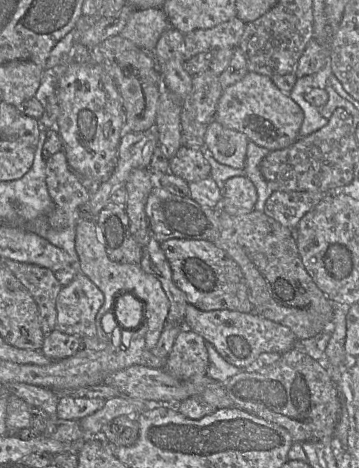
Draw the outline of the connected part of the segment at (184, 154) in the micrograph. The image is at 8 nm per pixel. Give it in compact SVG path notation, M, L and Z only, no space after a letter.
M182 145L169 160L169 171L190 183L209 177L211 167L201 149Z

